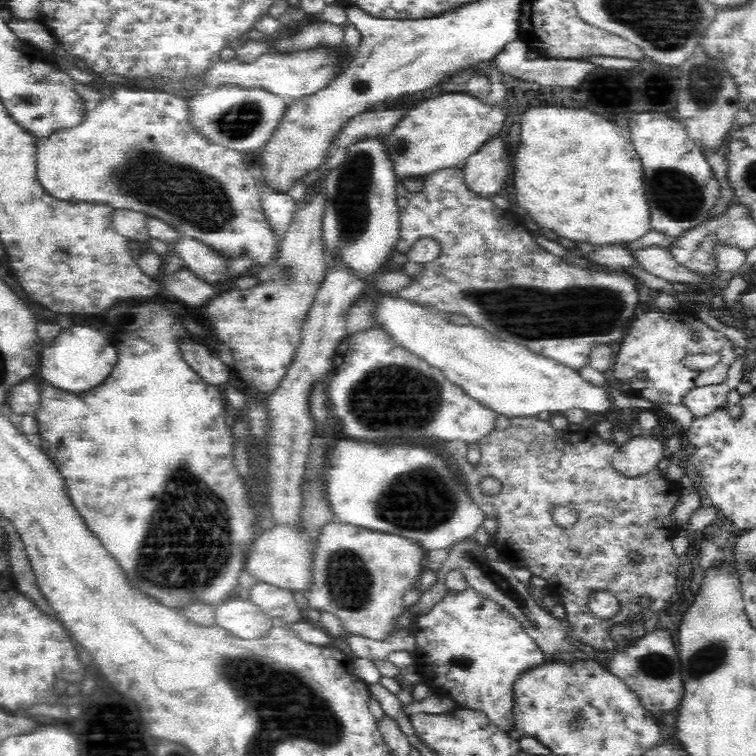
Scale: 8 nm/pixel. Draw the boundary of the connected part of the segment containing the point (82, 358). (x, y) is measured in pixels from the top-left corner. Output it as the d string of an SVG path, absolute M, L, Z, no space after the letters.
M74 325L64 329L60 335L51 342L45 343L41 354L40 376L62 390L82 392L88 388L98 386L98 382L106 380L110 370L116 364L116 348L108 342L108 334L104 328Z

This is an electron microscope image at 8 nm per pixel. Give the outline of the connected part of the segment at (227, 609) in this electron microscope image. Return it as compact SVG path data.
M228 599L215 608L216 626L242 640L268 636L274 628L272 618L249 599Z

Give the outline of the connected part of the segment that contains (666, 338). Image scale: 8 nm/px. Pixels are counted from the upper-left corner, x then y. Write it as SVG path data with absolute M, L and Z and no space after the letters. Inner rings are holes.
M650 308L640 311L631 323L629 333L618 351L613 372L623 381L630 381L633 394L660 405L678 406L684 404L685 396L691 390L724 384L738 356L734 344L722 332L706 326L699 318L678 318L677 314L668 318L668 313L660 314L660 311ZM694 354L717 354L720 361L711 368L692 370L682 360Z

